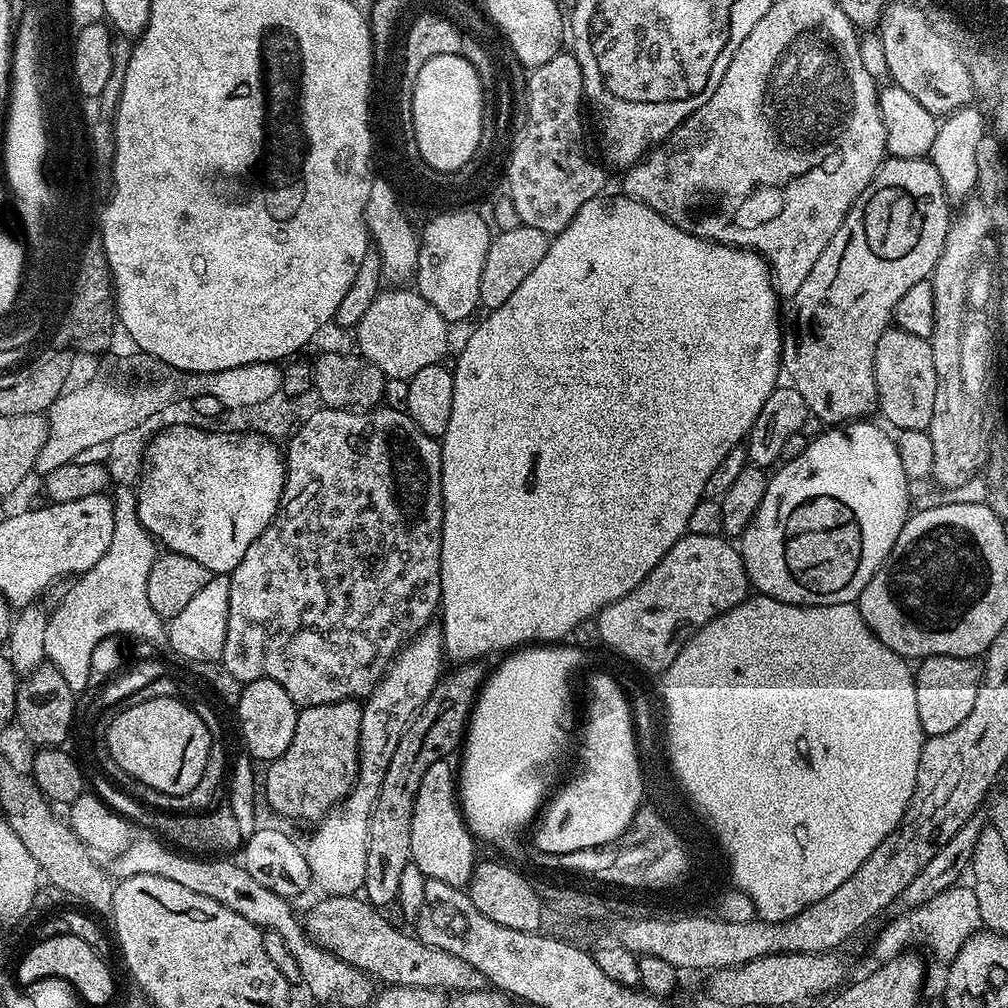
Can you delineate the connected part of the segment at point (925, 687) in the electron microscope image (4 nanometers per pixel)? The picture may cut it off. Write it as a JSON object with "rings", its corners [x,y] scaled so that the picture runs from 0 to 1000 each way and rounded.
{"rings":[[[918,651],[908,664],[911,688],[911,716],[915,716],[918,731],[942,728],[946,720],[958,713],[966,704],[974,663],[967,654],[959,651]]]}

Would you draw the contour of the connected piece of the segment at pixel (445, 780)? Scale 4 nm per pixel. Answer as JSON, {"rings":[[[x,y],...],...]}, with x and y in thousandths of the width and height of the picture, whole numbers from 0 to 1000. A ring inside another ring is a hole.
{"rings":[[[444,754],[431,756],[431,760],[427,760],[427,764],[423,764],[422,770],[419,771],[419,780],[415,780],[415,792],[411,792],[411,808],[407,812],[408,856],[413,857],[415,863],[419,863],[419,867],[426,873],[442,875],[451,881],[460,881],[467,873],[468,865],[474,856],[473,834],[470,832],[470,826],[464,822],[460,807],[456,805],[454,770],[449,759],[448,762],[446,759]]]}

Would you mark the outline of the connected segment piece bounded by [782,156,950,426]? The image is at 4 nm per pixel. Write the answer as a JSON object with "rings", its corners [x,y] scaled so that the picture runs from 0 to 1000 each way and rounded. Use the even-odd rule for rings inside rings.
{"rings":[[[881,155],[877,162],[874,163],[873,168],[867,173],[863,185],[859,185],[859,188],[855,188],[855,192],[849,197],[847,204],[839,212],[835,224],[831,224],[831,229],[828,230],[827,236],[823,236],[823,241],[819,244],[819,248],[815,248],[812,260],[808,260],[808,268],[804,268],[804,272],[800,272],[800,280],[796,280],[796,285],[792,288],[792,292],[785,294],[786,311],[783,313],[781,311],[780,320],[776,325],[776,369],[779,374],[783,373],[786,376],[783,377],[785,384],[790,385],[792,391],[796,391],[796,395],[804,406],[805,412],[809,416],[811,413],[812,416],[818,417],[816,419],[818,422],[832,423],[856,417],[864,414],[865,408],[866,410],[870,408],[868,343],[871,341],[872,333],[883,324],[885,309],[891,304],[891,296],[895,296],[895,292],[899,292],[899,288],[903,288],[903,284],[907,284],[907,280],[920,278],[928,270],[929,262],[933,258],[937,241],[940,235],[942,221],[940,205],[942,205],[940,193],[937,190],[935,179],[924,158]]]}

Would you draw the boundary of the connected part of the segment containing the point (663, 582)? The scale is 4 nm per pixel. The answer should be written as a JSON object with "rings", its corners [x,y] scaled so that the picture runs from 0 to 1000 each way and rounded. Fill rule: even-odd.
{"rings":[[[683,528],[661,546],[657,558],[625,589],[594,607],[595,639],[608,643],[639,667],[658,669],[693,623],[732,601],[743,590],[742,570],[733,543],[717,531]]]}

